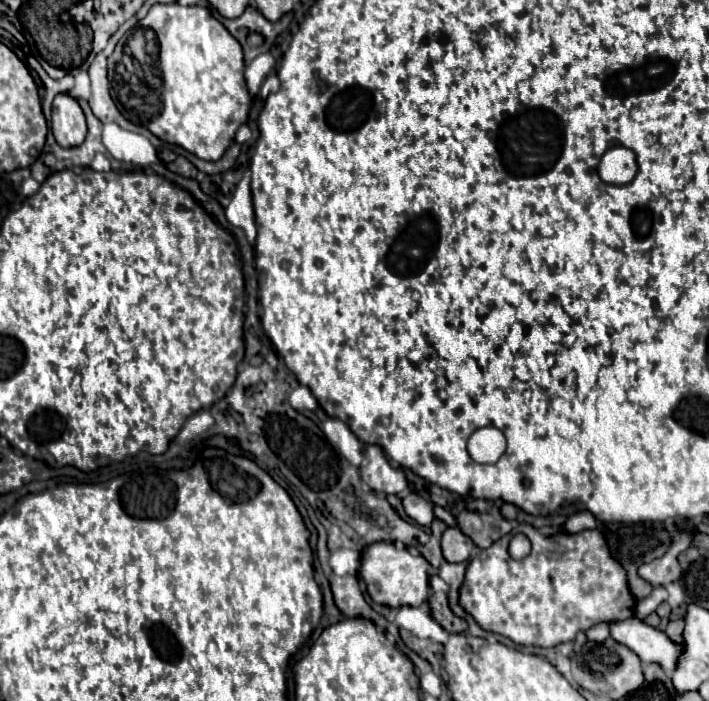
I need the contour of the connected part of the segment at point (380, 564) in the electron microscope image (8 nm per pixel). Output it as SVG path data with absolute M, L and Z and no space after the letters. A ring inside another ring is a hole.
M374 542L360 554L358 576L366 584L370 598L386 606L420 606L428 600L428 576L432 568L422 556L410 554L392 542Z

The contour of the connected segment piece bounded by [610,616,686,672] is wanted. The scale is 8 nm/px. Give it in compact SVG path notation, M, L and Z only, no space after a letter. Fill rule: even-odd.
M636 616L620 624L610 624L610 634L616 642L634 650L642 662L654 662L662 666L664 672L676 670L678 658L686 648L682 642L672 642L666 632L640 622Z

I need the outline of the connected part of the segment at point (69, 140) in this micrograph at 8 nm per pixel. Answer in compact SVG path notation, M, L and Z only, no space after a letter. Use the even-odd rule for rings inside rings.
M58 94L52 106L52 132L62 148L80 146L86 138L86 118L80 104L68 96Z

